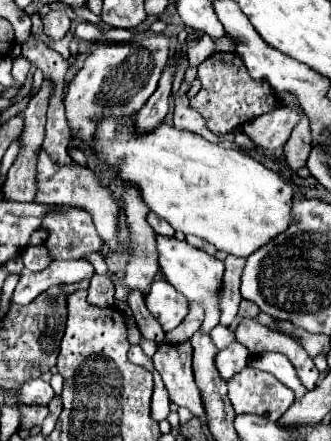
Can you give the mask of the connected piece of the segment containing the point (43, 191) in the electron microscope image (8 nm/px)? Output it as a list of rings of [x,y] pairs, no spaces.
[[[40,151],[38,157],[38,195],[36,203],[70,203],[76,207],[86,209],[92,215],[92,221],[96,225],[98,235],[102,241],[110,247],[110,251],[118,249],[118,203],[110,195],[110,191],[102,185],[100,177],[80,165],[58,165],[54,163],[44,151]]]

